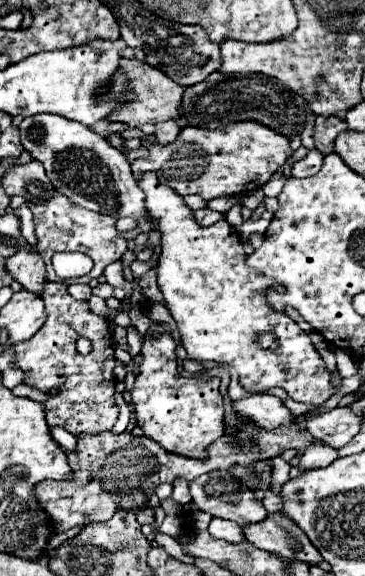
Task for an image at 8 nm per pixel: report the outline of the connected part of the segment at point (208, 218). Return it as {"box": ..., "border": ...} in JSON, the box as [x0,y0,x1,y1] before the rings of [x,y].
{"box":[194,209,222,227],"border":[[[200,209],[200,211],[194,211],[194,219],[200,227],[208,227],[208,225],[214,225],[216,221],[222,219],[222,215],[218,211],[210,211],[210,209]]]}

